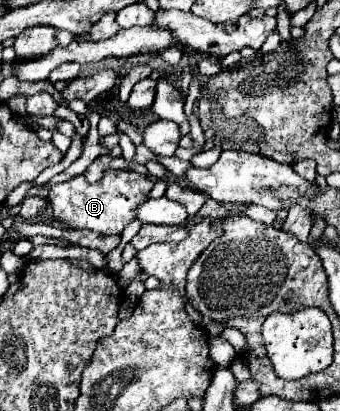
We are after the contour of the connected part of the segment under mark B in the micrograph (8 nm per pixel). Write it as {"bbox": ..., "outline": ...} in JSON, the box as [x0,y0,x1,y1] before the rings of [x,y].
{"bbox":[48,170,154,234],"outline":[[[106,170],[104,178],[96,184],[88,184],[82,176],[76,176],[62,184],[52,186],[48,200],[54,218],[68,222],[72,228],[90,228],[100,234],[120,234],[136,218],[134,208],[148,198],[152,186],[154,182],[144,178],[142,174],[124,170]]]}

